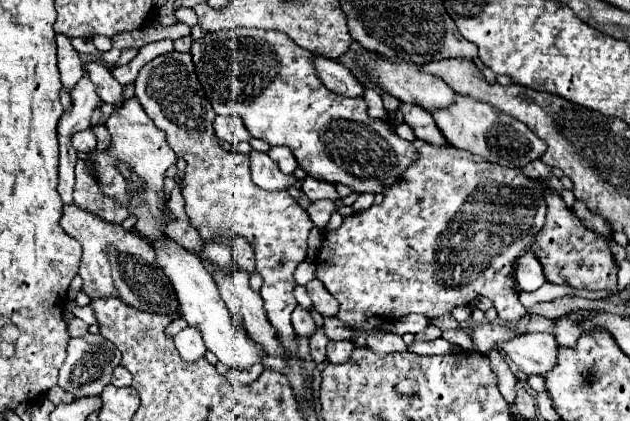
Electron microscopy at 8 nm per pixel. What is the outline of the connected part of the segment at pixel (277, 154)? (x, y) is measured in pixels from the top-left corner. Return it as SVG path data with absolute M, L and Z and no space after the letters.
M271 147L269 149L269 157L279 165L279 169L283 171L283 173L293 173L295 171L295 167L297 167L297 161L295 161L295 157L293 157L293 153L291 153L291 149L287 149L287 147Z

